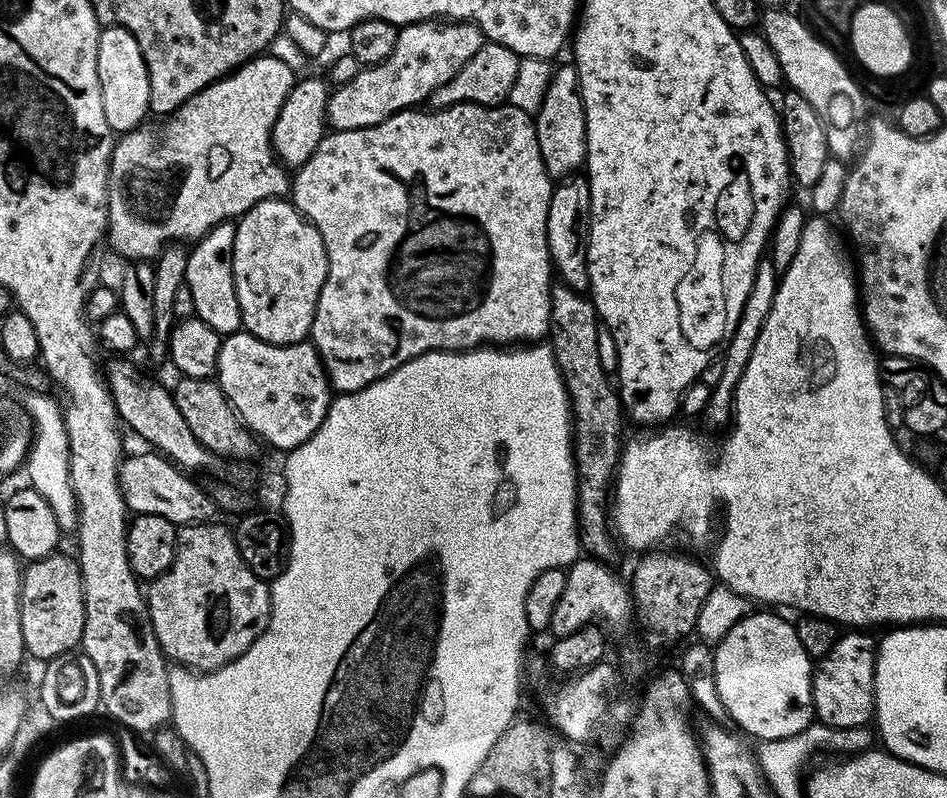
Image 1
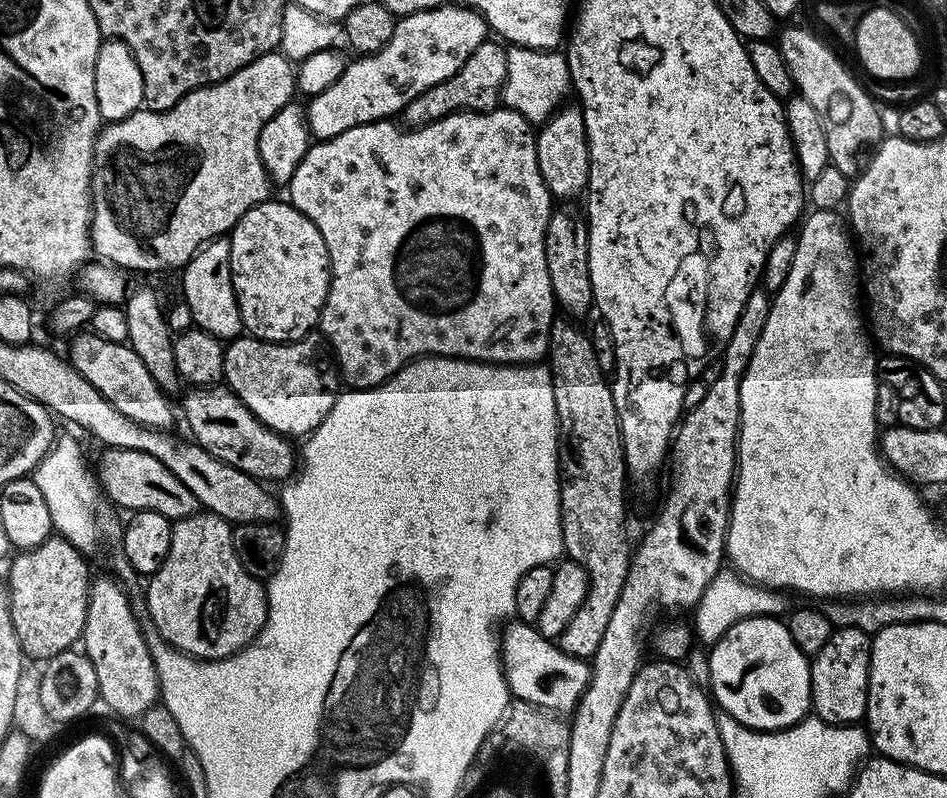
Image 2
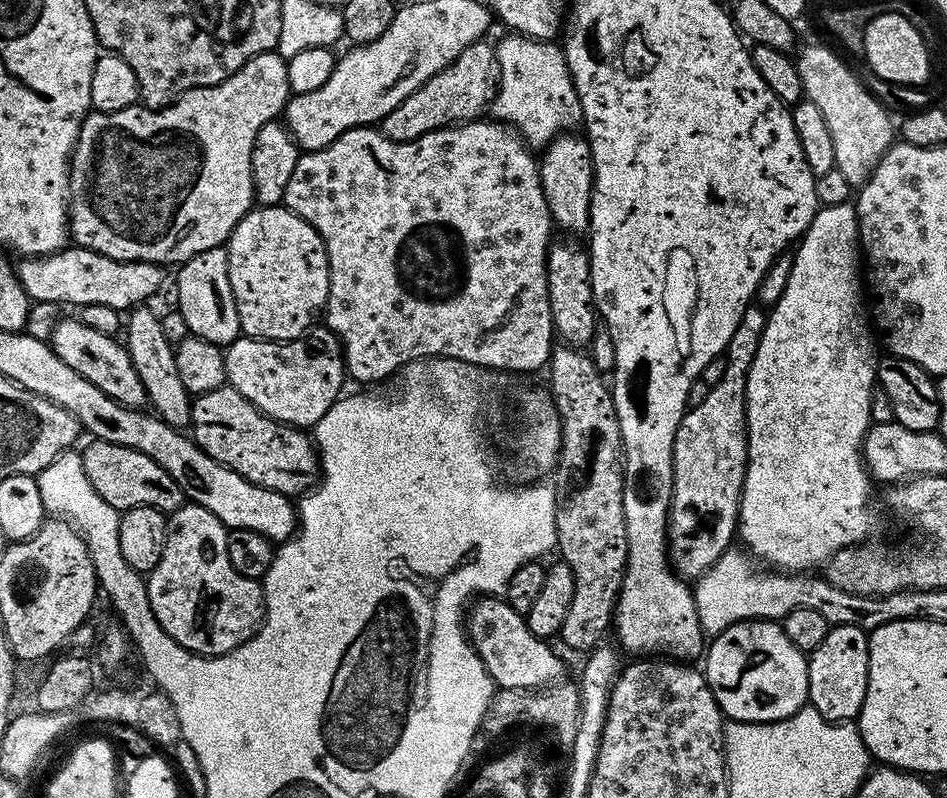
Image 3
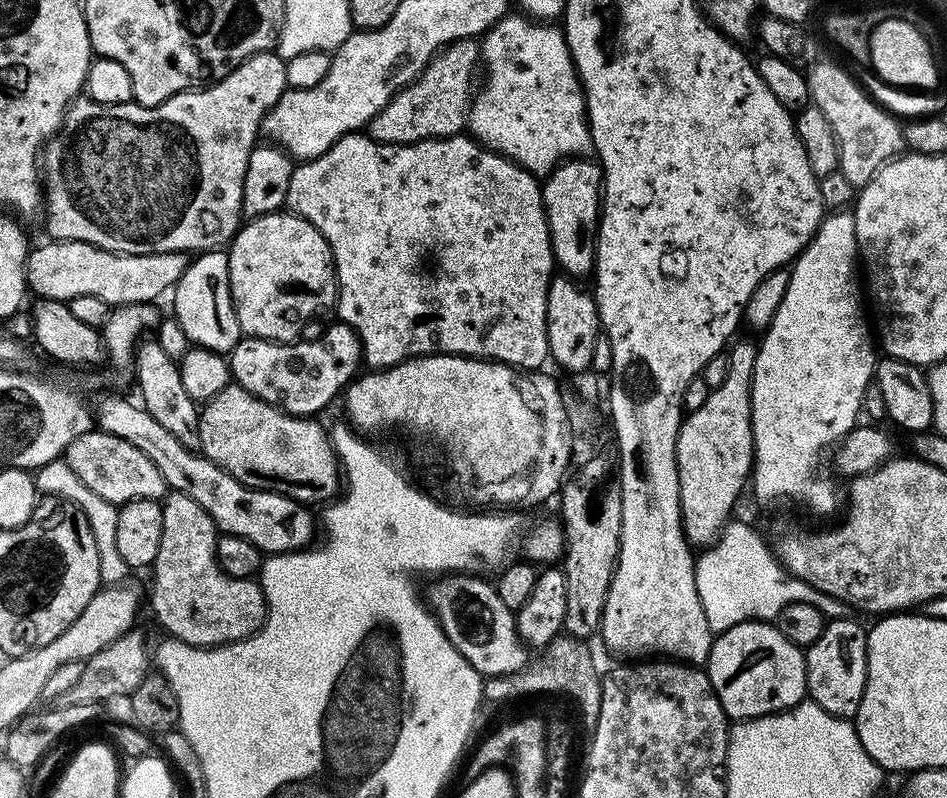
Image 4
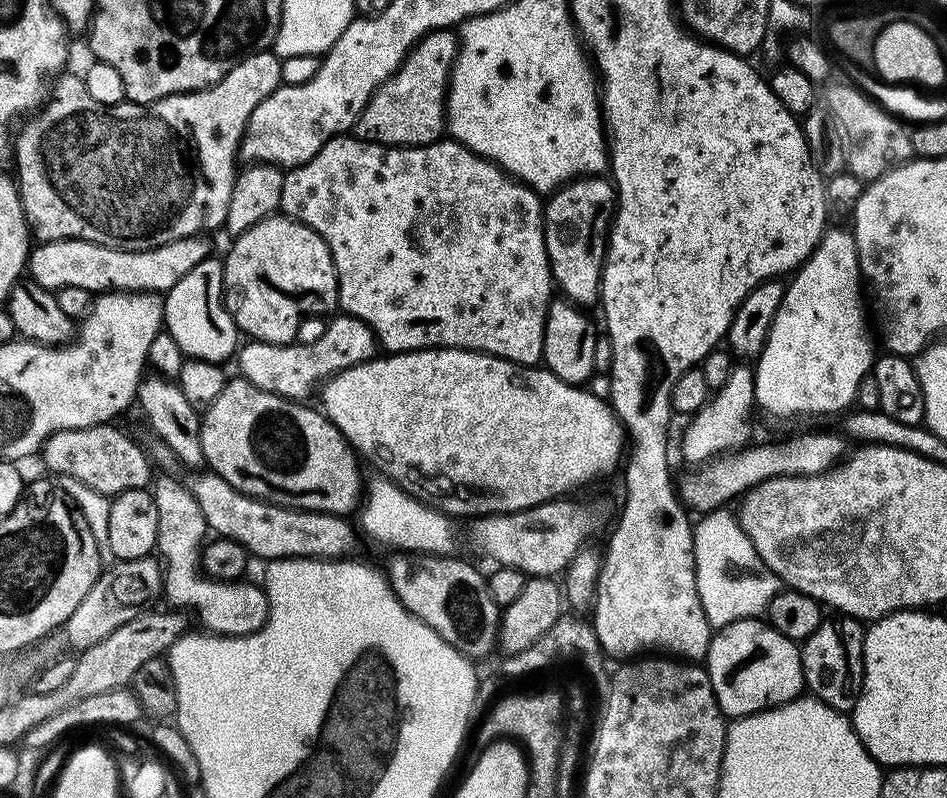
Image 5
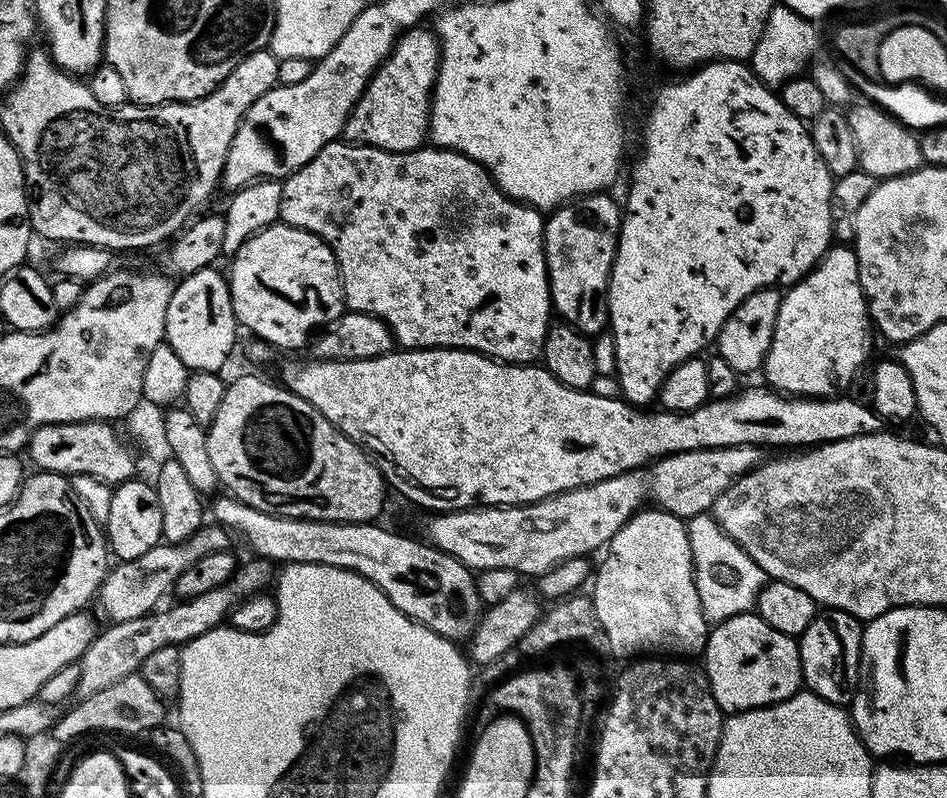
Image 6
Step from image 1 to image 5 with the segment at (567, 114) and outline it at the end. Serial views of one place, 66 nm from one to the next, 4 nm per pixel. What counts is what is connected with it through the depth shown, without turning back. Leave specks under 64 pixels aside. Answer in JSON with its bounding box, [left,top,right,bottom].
[544,174,616,310]

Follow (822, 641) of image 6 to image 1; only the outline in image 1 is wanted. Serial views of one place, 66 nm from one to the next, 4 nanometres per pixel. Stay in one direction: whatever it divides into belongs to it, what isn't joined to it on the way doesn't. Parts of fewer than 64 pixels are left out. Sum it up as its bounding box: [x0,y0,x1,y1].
[812,630,877,728]

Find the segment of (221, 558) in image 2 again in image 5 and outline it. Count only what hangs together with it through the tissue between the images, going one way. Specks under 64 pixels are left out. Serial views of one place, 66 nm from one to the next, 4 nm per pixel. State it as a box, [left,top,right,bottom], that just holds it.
[150,474,268,636]

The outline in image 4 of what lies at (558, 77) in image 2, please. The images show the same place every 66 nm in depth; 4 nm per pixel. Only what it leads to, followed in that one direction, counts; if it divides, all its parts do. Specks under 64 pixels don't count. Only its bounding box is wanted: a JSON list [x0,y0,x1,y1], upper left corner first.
[466,14,592,178]

